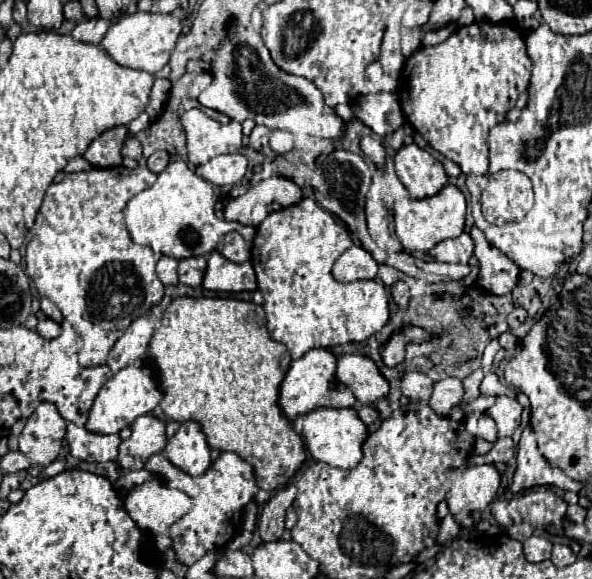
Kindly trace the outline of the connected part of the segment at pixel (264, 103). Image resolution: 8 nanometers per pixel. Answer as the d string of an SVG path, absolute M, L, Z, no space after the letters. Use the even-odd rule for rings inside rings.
M242 34L226 36L216 48L216 56L210 62L212 82L198 96L200 106L216 110L236 122L252 120L254 124L272 130L288 130L296 136L336 140L338 134L342 134L342 120L324 104L320 90L306 78L282 72L260 42L252 44L244 40L240 44L240 36Z

